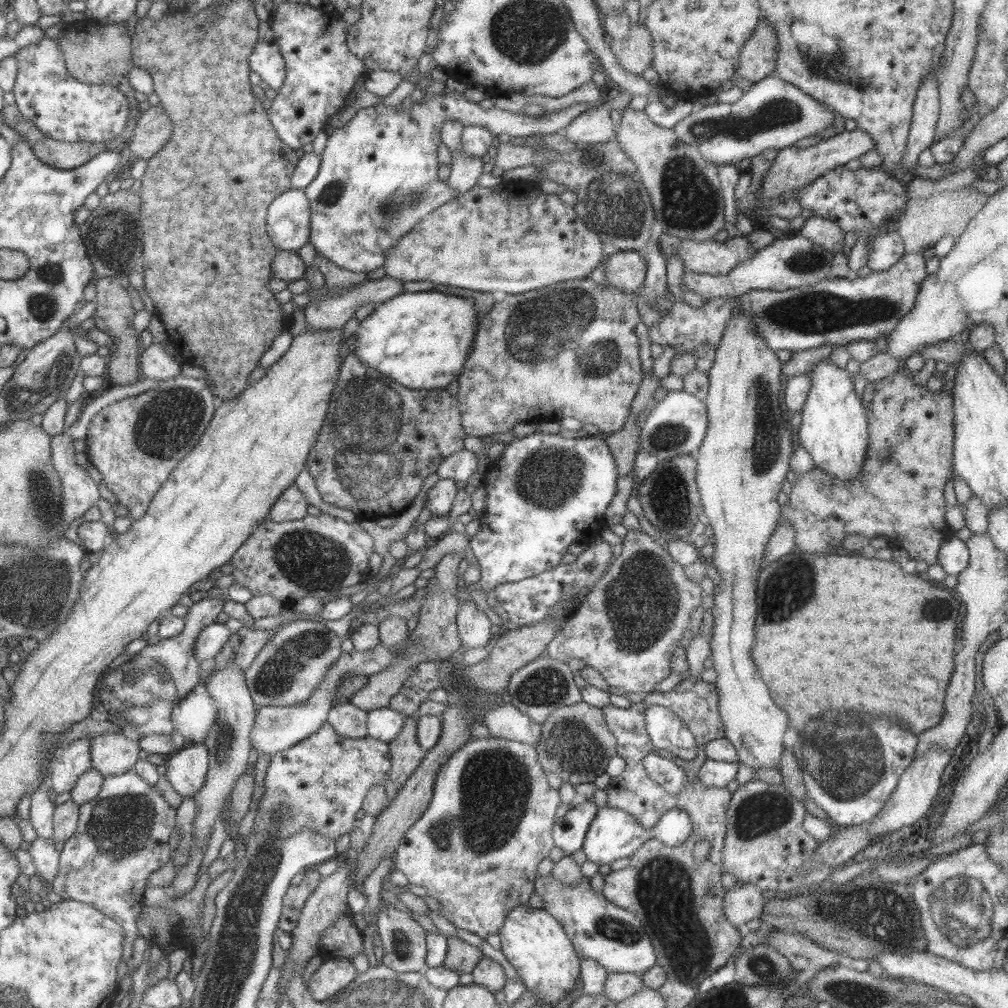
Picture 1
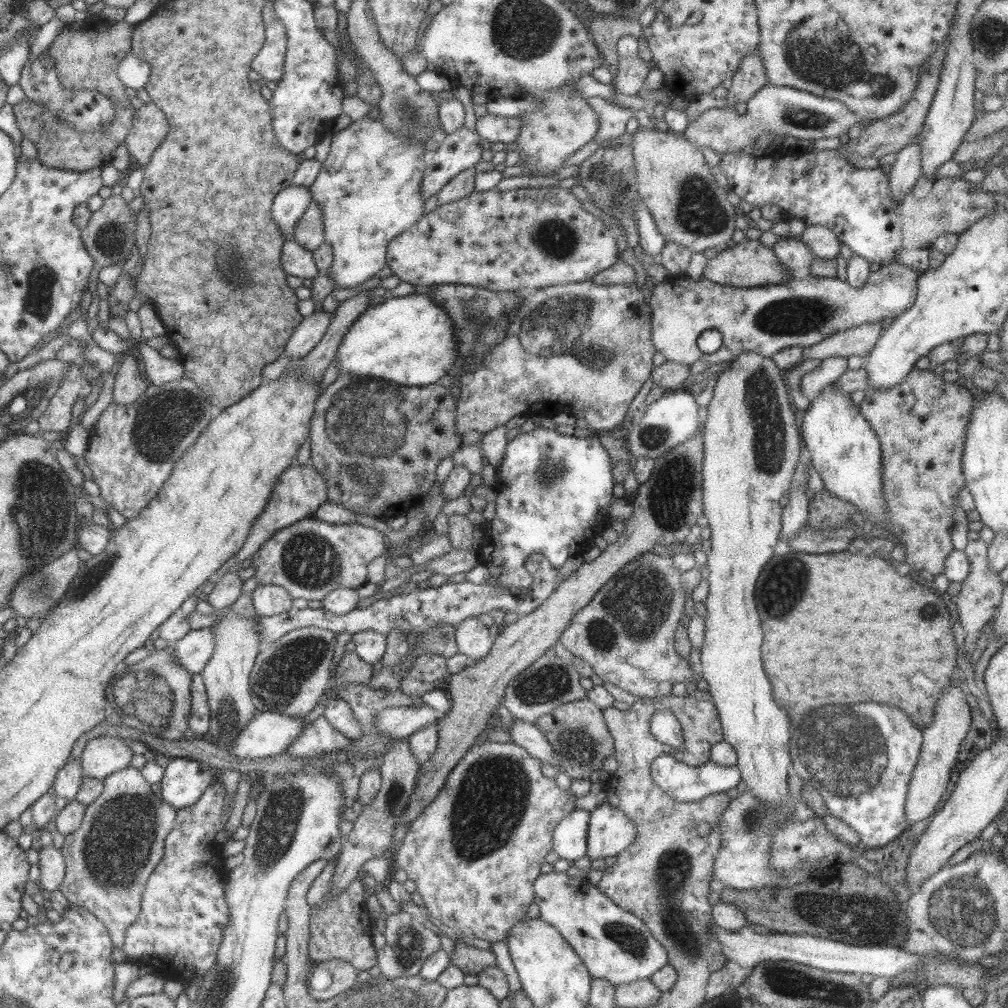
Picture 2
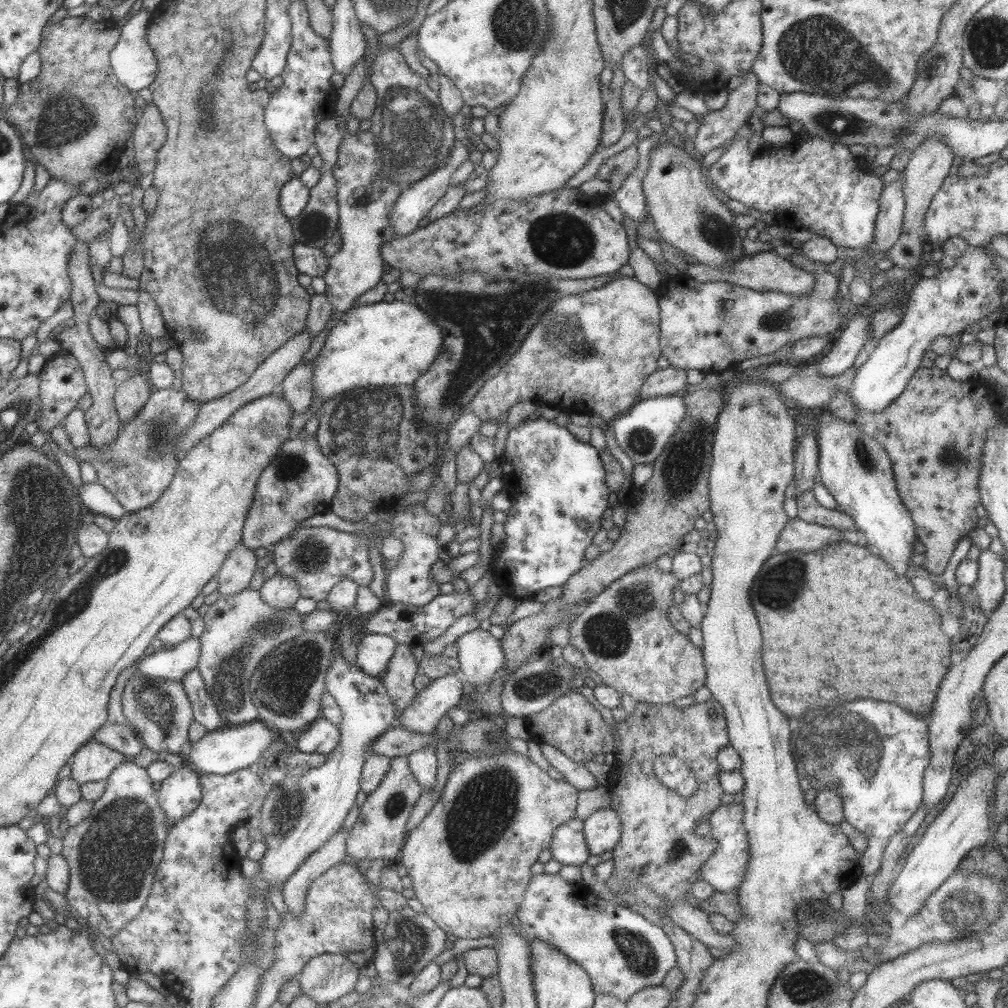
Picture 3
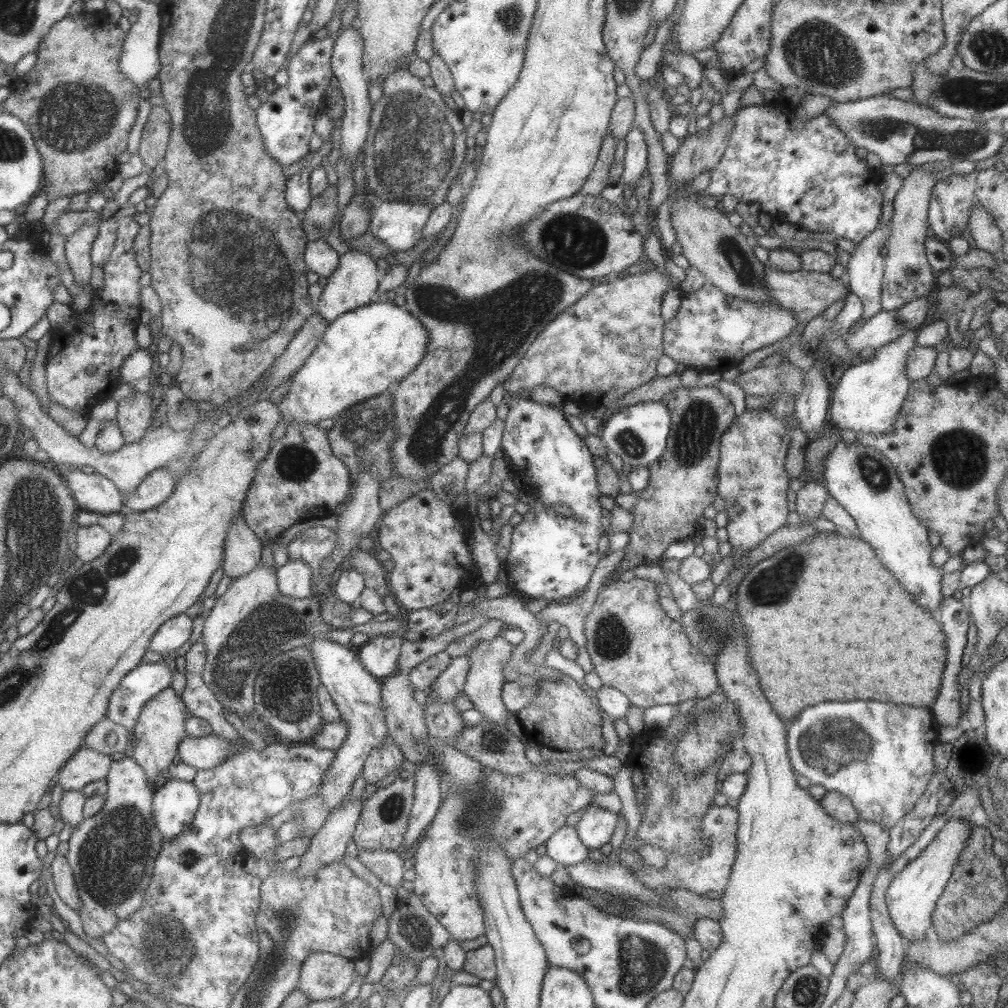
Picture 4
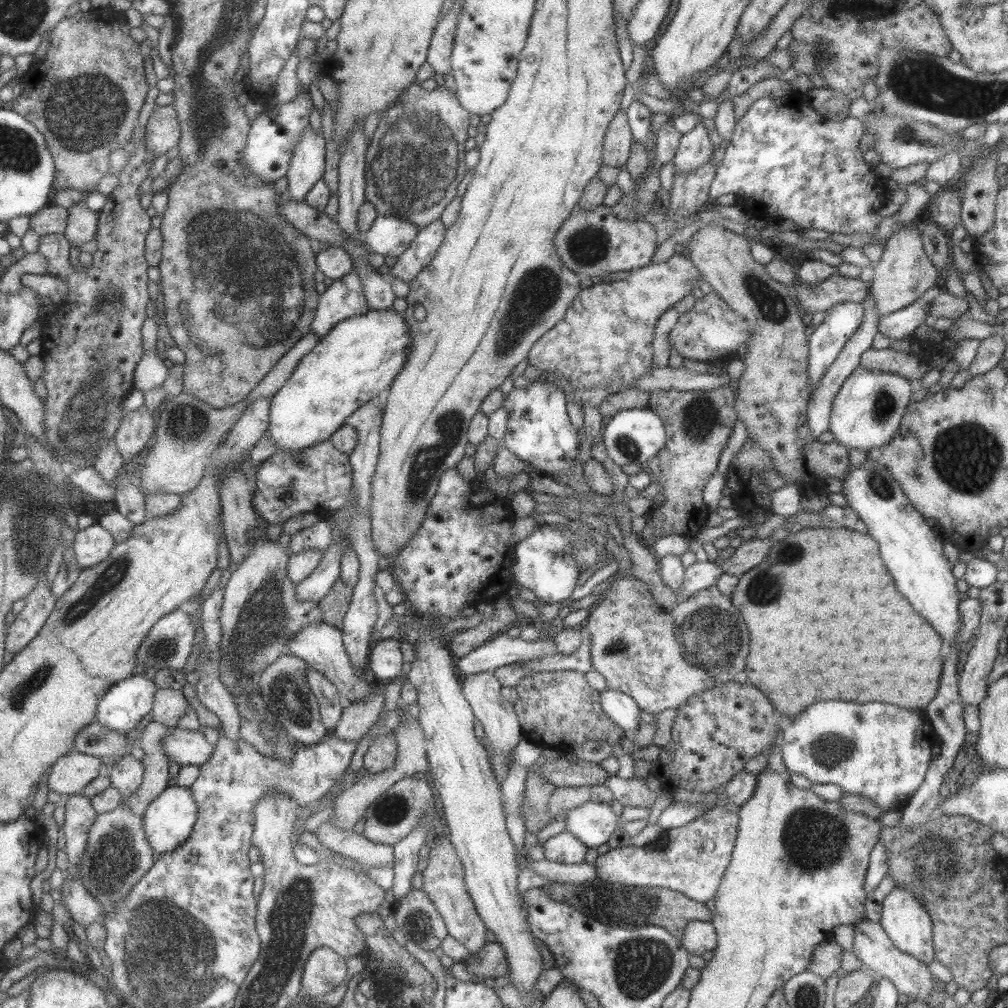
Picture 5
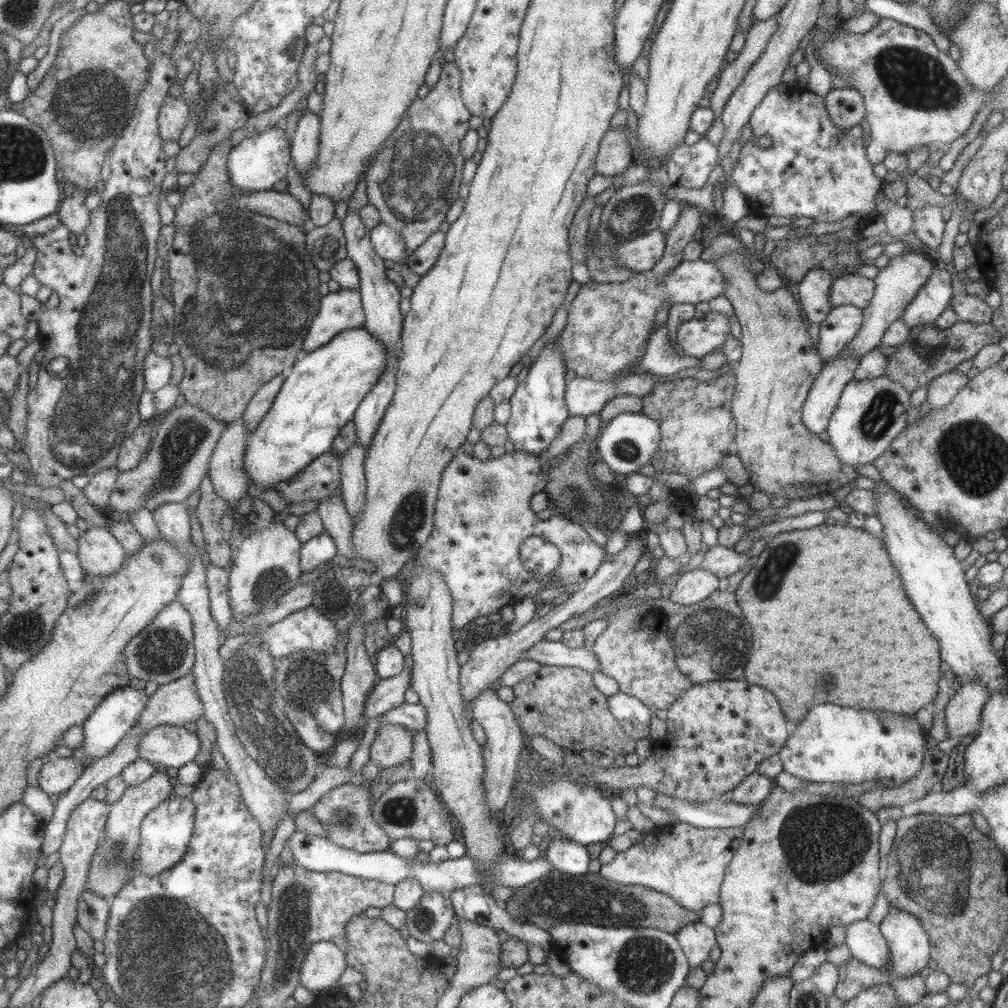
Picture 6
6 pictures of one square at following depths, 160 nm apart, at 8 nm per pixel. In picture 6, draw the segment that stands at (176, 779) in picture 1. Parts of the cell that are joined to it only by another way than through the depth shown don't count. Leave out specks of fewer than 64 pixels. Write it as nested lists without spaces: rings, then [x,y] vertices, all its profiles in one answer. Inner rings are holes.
[[[169,794],[153,810],[147,812],[140,824],[140,841],[137,858],[142,866],[141,874],[150,877],[164,871],[182,859],[194,827],[194,804],[189,797]]]

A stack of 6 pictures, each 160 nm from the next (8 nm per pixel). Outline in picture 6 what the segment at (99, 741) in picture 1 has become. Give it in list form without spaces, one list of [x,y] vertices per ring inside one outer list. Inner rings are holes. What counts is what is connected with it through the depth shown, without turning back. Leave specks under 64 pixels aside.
[[[50,757],[40,768],[38,786],[43,792],[55,797],[67,792],[81,773],[82,766],[73,757]]]

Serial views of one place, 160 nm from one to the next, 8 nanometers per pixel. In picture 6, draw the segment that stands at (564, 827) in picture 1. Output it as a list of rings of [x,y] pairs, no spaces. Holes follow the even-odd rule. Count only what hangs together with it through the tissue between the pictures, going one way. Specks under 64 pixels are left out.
[[[555,834],[545,850],[545,858],[556,871],[570,875],[587,873],[589,854],[582,844]]]

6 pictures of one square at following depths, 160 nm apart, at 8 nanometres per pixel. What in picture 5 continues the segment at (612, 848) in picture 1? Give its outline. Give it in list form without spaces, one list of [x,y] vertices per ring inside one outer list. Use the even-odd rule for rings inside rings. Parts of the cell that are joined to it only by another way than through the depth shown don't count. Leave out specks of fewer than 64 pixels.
[[[588,800],[575,808],[564,810],[559,817],[565,822],[565,830],[580,840],[586,848],[607,843],[611,832],[618,826],[618,816],[609,803]]]

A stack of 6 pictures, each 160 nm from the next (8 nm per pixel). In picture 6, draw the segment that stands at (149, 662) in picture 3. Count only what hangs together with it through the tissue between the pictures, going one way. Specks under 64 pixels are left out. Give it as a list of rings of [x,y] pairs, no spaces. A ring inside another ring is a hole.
[[[124,686],[123,688],[115,689],[93,710],[93,713],[82,724],[83,727],[83,744],[79,748],[73,748],[73,757],[81,766],[82,770],[83,759],[85,758],[101,758],[105,753],[108,753],[123,735],[135,724],[137,716],[145,709],[148,696],[145,695],[143,689],[136,689],[132,686]]]

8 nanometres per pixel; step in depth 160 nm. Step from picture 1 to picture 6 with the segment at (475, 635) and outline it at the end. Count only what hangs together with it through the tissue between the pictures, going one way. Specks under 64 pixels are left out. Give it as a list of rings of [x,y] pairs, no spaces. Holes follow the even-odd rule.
[[[490,687],[484,688],[471,700],[471,716],[484,730],[486,739],[482,744],[482,755],[484,760],[484,801],[494,812],[501,810],[505,802],[509,800],[514,786],[514,775],[523,756],[523,748],[526,747],[526,740],[520,731],[508,704],[503,702],[497,695],[496,690]]]

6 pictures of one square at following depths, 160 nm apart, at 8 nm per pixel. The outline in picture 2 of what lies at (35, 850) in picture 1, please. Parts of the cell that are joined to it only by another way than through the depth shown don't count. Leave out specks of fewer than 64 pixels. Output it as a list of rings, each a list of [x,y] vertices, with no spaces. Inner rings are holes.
[[[52,845],[42,846],[38,851],[37,864],[40,869],[40,876],[37,880],[38,886],[49,892],[58,890],[65,870],[64,858],[60,849]]]

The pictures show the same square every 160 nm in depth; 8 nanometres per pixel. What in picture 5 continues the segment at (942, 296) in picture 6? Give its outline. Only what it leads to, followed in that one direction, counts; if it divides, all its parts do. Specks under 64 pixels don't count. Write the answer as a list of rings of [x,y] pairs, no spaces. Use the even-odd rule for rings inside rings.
[[[912,302],[888,315],[883,315],[877,323],[878,332],[892,342],[903,337],[912,337],[913,330],[923,322],[930,322],[928,306],[930,302]]]

